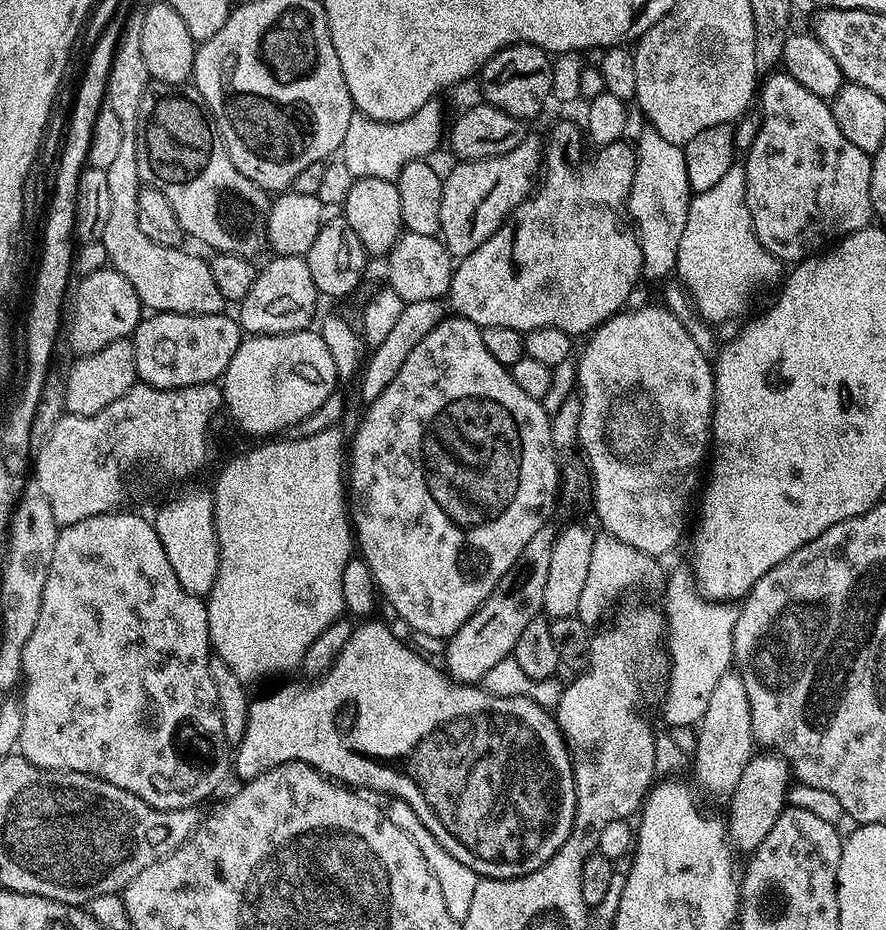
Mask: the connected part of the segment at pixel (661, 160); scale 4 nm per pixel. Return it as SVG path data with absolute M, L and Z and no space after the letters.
M645 127L643 131L644 141L640 144L641 149L636 152L636 180L628 191L626 212L634 225L636 235L640 237L641 277L648 282L664 282L675 273L678 245L686 225L688 203L694 193L687 180L683 147L674 142L666 142L662 134L650 127Z

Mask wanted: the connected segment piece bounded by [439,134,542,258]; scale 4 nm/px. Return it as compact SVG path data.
M528 134L521 144L506 154L456 162L453 165L448 176L446 172L443 177L439 237L444 241L448 253L459 258L478 250L478 246L482 246L490 234L499 230L512 211L532 195L542 172L542 144L532 134Z

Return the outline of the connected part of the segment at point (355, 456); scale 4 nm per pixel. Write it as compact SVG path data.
M455 314L449 315L438 326L434 326L434 330L430 330L430 334L426 334L426 338L422 338L422 342L418 342L418 346L414 346L414 350L410 350L410 354L406 358L406 362L402 362L402 370L398 370L394 382L390 382L390 386L386 386L386 390L382 390L382 394L378 394L378 398L367 405L368 413L365 414L364 421L356 428L356 437L353 440L351 437L350 440L350 523L354 529L354 540L358 545L359 555L366 562L379 595L383 599L384 596L388 599L389 606L394 610L393 613L408 621L413 633L420 634L421 632L424 636L433 636L436 640L441 639L440 641L454 635L481 608L486 602L490 590L494 590L494 586L498 586L502 574L506 574L506 570L510 570L510 566L514 566L514 558L518 558L518 554L522 554L526 542L530 542L530 538L534 538L534 534L538 534L542 525L549 523L550 517L548 515L551 514L552 507L556 504L556 491L562 488L562 468L556 465L558 453L551 440L549 409L544 409L545 405L541 401L530 398L530 394L526 394L526 390L522 390L522 386L518 386L518 382L514 382L511 371L502 362L498 362L498 358L490 355L490 350L486 350L486 345L482 342L480 329L480 325Z

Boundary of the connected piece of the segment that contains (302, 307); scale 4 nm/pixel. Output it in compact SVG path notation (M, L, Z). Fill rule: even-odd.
M277 255L271 259L265 268L261 267L257 271L254 286L250 286L250 294L246 294L246 298L238 304L240 326L248 336L281 336L287 332L303 332L311 325L308 323L312 319L317 319L318 293L307 259Z

